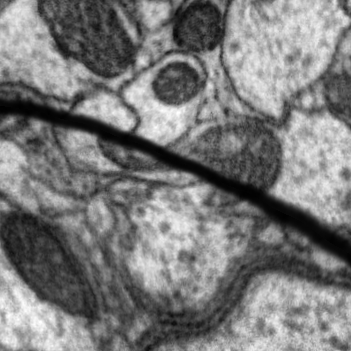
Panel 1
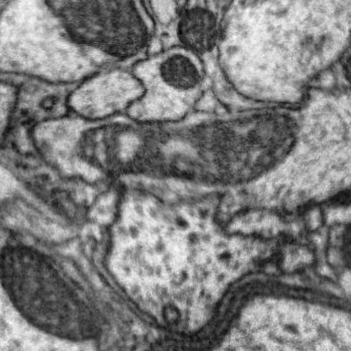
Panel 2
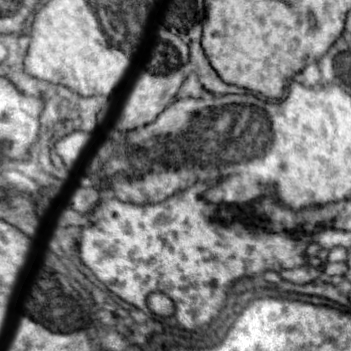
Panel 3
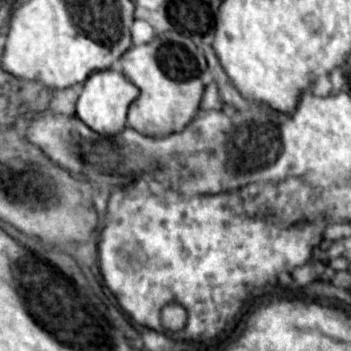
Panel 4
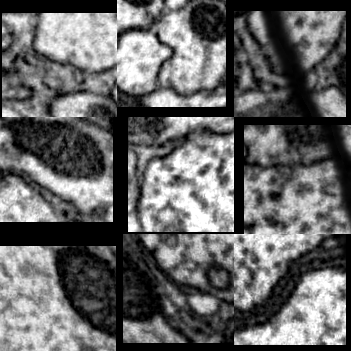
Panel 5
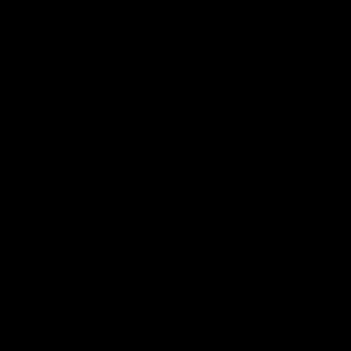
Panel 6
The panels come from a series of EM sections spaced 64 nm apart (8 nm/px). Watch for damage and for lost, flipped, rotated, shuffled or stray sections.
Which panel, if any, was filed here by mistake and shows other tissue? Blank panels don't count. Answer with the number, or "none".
none

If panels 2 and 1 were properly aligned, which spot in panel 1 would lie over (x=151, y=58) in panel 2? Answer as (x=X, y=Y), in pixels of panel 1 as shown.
(x=139, y=76)

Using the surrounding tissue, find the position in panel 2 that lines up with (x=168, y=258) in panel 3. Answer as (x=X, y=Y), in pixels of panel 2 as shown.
(x=185, y=263)

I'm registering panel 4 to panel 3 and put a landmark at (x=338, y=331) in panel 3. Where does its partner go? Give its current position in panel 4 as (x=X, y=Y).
(x=346, y=331)

